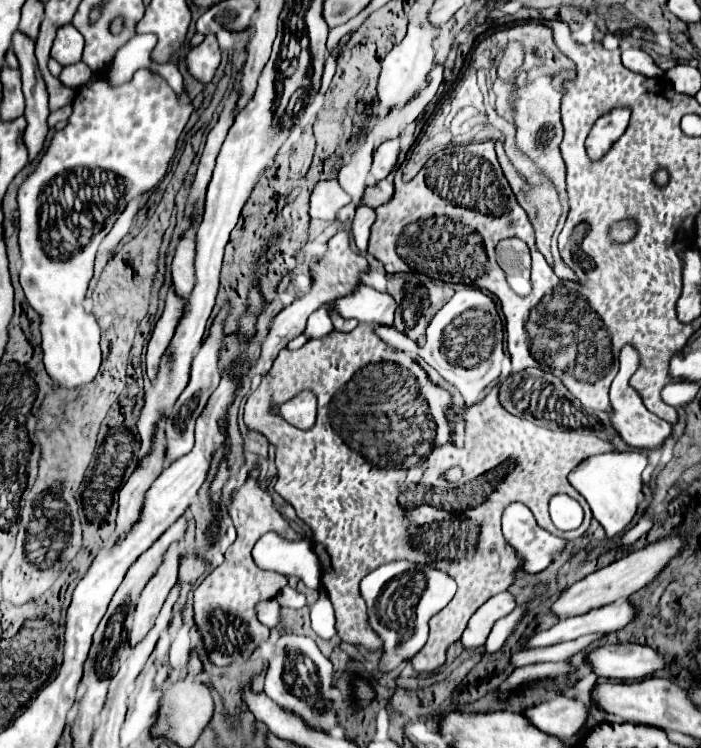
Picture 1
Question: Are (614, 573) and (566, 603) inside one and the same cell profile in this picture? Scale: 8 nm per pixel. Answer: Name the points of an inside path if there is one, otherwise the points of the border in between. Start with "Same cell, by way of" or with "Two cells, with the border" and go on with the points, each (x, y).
Same cell, by way of (570, 603)

